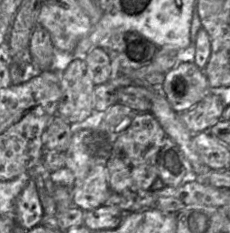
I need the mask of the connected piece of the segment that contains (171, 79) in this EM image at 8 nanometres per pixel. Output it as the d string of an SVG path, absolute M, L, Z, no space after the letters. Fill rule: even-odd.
M192 61L178 62L167 71L161 92L177 114L190 110L213 93L204 69Z

